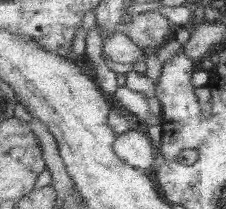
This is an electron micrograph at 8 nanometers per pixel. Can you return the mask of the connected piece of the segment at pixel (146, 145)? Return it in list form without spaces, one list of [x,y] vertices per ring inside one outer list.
[[[128,130],[117,135],[115,151],[130,165],[146,170],[153,166],[155,160],[154,146],[150,136],[138,130]]]

